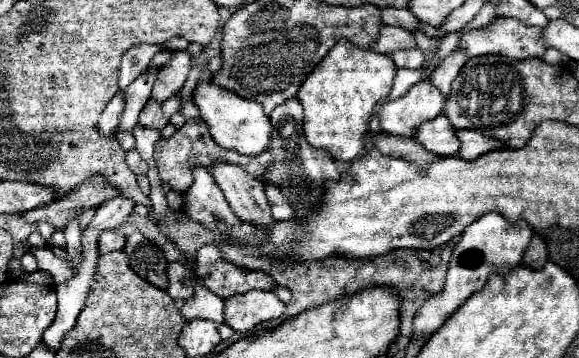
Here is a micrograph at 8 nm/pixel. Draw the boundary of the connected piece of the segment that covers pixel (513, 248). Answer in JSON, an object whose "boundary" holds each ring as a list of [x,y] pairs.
{"boundary":[[[495,211],[483,215],[479,221],[471,223],[471,227],[467,227],[463,231],[461,243],[457,243],[453,249],[445,287],[433,295],[427,295],[427,299],[419,307],[417,315],[413,317],[413,337],[411,339],[429,339],[437,329],[441,329],[447,323],[447,319],[473,293],[477,293],[485,285],[485,279],[491,273],[505,273],[507,269],[519,265],[529,239],[531,239],[529,223],[523,223],[523,221],[509,223]]]}

